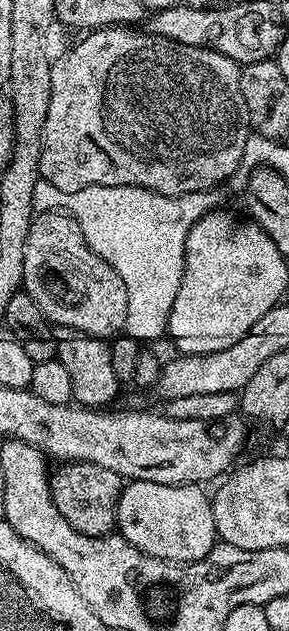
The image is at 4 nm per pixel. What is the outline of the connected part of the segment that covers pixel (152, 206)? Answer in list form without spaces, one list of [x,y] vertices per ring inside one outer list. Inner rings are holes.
[[[39,180],[37,192],[46,200],[45,208],[57,210],[61,201],[66,201],[65,212],[74,217],[83,232],[88,247],[100,259],[104,259],[124,279],[124,287],[128,291],[128,315],[126,316],[125,332],[139,339],[158,337],[167,332],[170,324],[172,303],[176,299],[176,291],[180,287],[180,279],[184,271],[184,247],[186,236],[205,213],[210,212],[219,204],[217,192],[203,191],[201,193],[185,193],[182,197],[165,197],[159,193],[144,191],[140,187],[104,187],[93,185],[84,187],[75,193],[63,193],[52,183]]]

